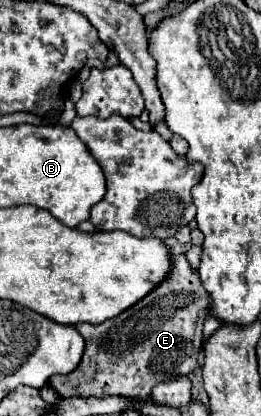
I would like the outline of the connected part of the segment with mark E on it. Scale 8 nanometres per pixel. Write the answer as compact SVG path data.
M183 254L173 256L173 272L161 286L157 286L157 290L149 294L149 298L143 298L135 304L135 308L125 310L117 318L99 326L75 326L85 338L85 354L81 364L67 376L51 378L49 384L61 398L87 398L103 394L149 398L155 384L189 374L197 366L207 306L209 298L199 282L199 274L193 272Z

